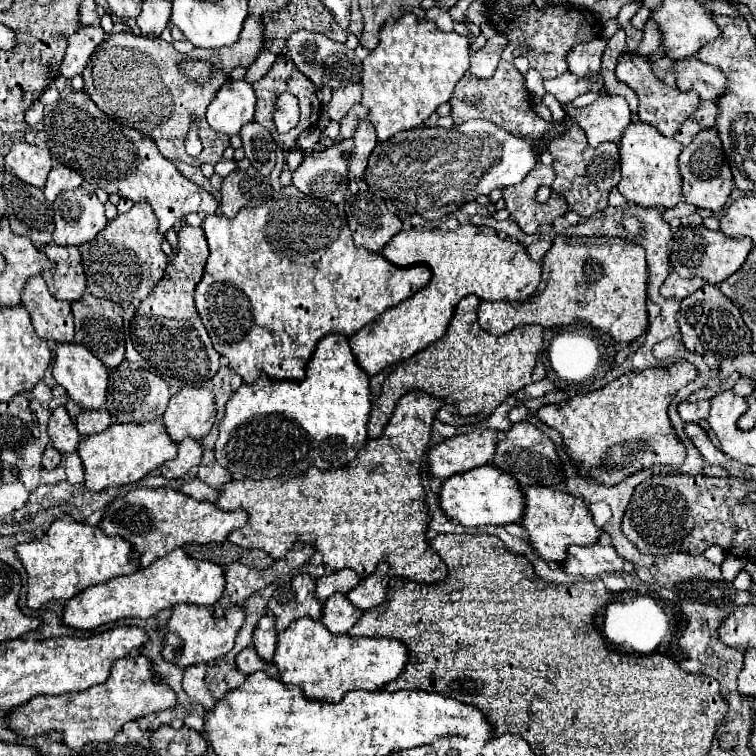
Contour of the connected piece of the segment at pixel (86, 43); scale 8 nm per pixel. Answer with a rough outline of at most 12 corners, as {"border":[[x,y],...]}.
{"border":[[82,26],[68,38],[60,74],[82,74],[104,40],[100,26]]}

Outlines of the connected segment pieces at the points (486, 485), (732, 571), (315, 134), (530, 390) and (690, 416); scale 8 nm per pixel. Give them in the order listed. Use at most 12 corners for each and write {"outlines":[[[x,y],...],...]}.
{"outlines":[[[494,464],[454,474],[440,504],[464,526],[524,518],[518,480]],[[728,556],[722,564],[722,576],[734,580],[746,562]],[[315,127],[298,137],[297,147],[314,148],[321,130]],[[548,378],[526,386],[528,398],[548,394],[554,384]],[[682,402],[678,406],[684,422],[708,420],[710,402]]]}

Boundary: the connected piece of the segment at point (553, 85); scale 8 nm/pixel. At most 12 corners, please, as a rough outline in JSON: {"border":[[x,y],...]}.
{"border":[[570,72],[544,80],[548,93],[568,104],[590,92],[598,74],[578,78]]}

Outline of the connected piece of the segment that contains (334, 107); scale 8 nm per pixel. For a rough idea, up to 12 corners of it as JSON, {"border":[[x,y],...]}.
{"border":[[362,86],[332,92],[326,110],[340,122],[354,104],[360,104]]}

